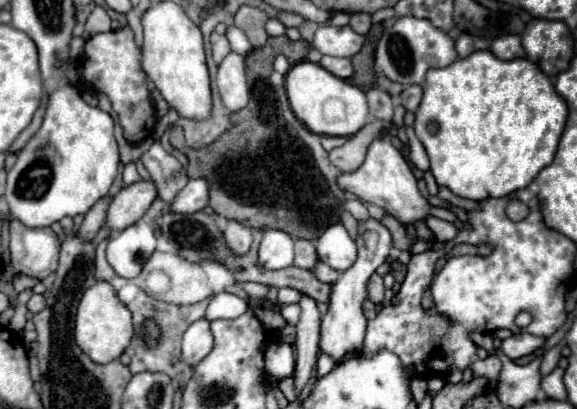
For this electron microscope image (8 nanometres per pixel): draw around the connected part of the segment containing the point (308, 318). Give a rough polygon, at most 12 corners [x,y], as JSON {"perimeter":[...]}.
{"perimeter":[[301,295],[295,387],[307,383],[319,351],[321,313]]}

